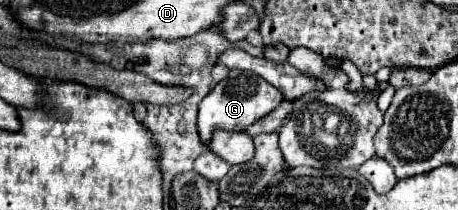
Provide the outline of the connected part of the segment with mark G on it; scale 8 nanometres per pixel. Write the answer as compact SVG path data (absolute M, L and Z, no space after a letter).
M229 70L227 78L223 78L199 104L199 114L197 114L199 138L207 146L215 130L235 130L235 132L247 130L253 122L275 110L279 102L283 102L283 94L255 72Z

